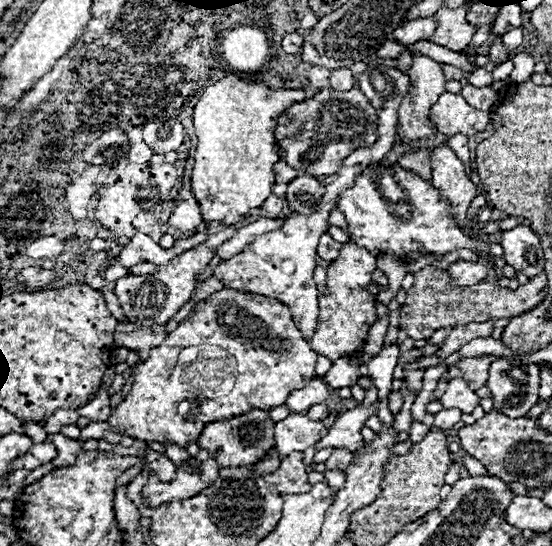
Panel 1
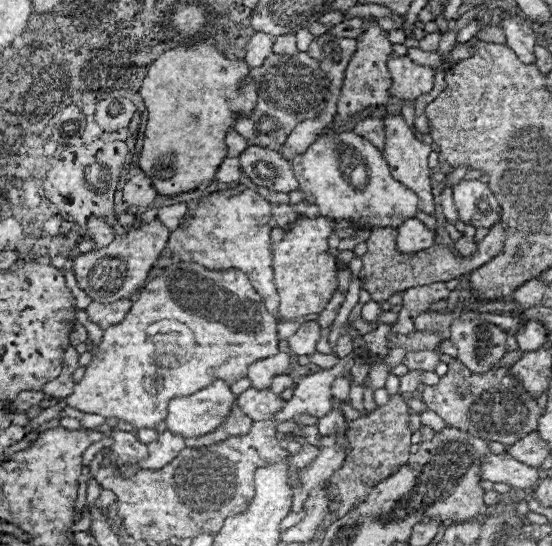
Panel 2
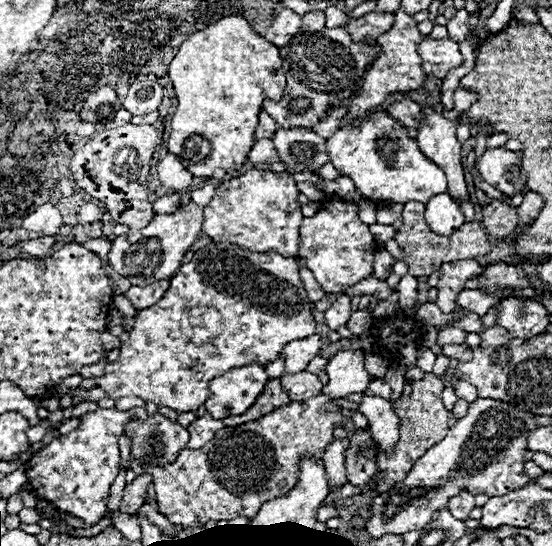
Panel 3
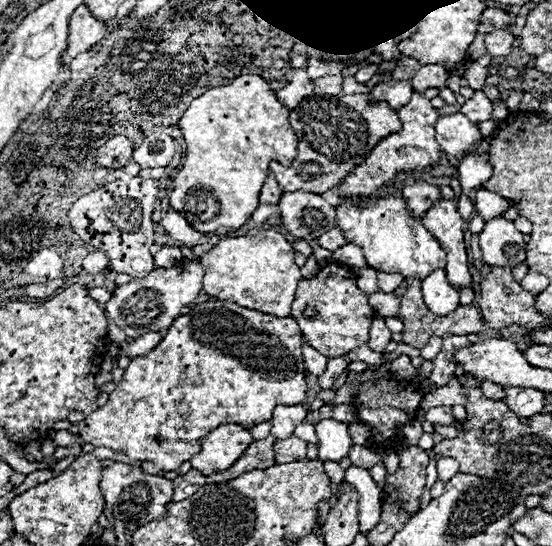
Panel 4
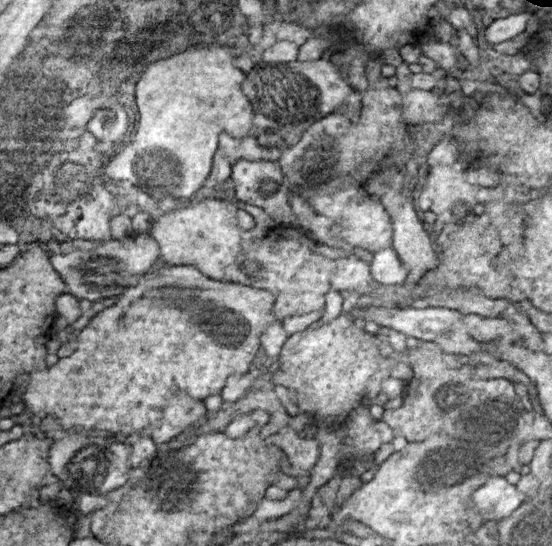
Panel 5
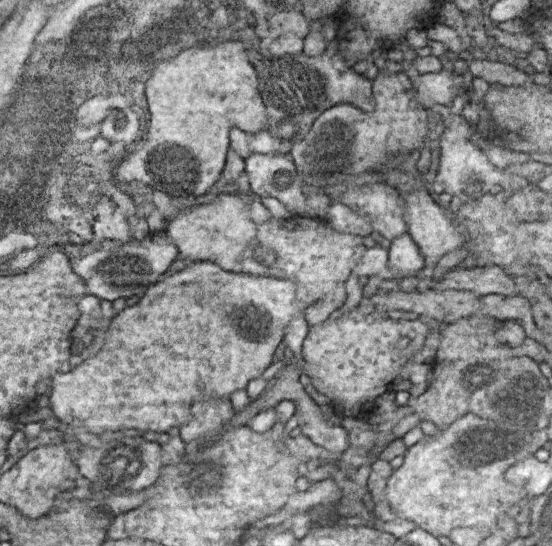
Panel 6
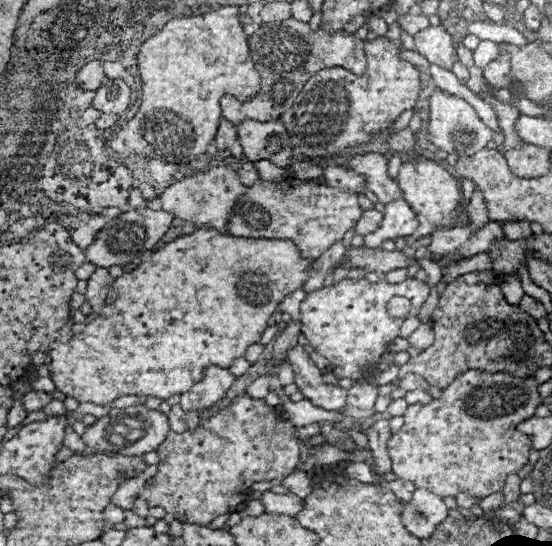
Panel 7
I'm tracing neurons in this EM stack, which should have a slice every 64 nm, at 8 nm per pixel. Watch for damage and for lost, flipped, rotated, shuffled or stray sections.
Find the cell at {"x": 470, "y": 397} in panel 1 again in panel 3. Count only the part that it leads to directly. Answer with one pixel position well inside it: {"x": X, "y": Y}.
{"x": 454, "y": 335}

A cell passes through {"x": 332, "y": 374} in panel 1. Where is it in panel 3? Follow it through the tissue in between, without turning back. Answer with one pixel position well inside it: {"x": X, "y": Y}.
{"x": 338, "y": 316}

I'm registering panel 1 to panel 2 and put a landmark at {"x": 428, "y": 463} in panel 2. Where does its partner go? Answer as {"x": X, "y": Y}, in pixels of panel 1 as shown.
{"x": 460, "y": 504}

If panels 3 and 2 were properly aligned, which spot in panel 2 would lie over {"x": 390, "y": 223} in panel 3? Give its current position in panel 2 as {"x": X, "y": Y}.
{"x": 357, "y": 247}

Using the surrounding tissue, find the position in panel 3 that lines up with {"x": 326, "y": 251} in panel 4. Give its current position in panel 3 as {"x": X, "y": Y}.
{"x": 325, "y": 186}

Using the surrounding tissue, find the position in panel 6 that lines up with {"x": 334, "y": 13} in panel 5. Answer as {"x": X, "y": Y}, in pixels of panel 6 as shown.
{"x": 338, "y": 1}

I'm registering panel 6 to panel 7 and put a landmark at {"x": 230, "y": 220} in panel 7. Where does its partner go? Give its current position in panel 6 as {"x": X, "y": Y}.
{"x": 235, "y": 256}

